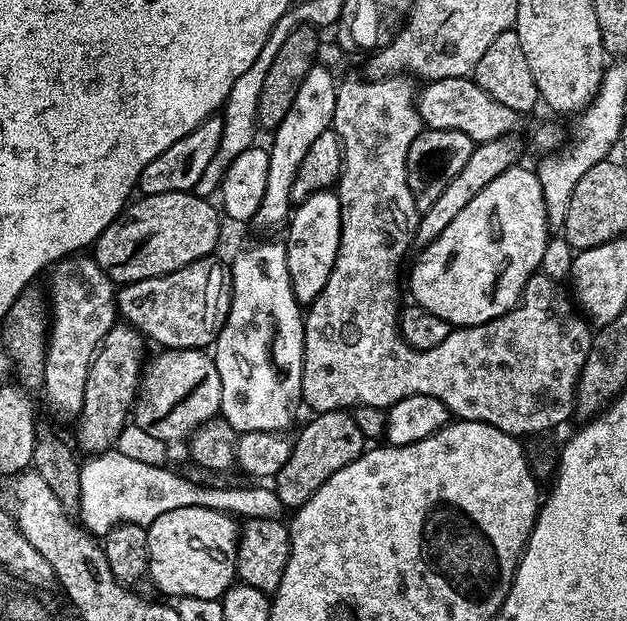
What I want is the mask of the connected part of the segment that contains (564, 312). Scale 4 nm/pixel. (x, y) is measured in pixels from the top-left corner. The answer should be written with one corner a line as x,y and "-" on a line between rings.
402,73
394,74
387,78
373,78
366,80
364,77
353,78
350,82
342,81
337,87
337,99
335,100
335,116
333,117
332,130
337,134
341,142
341,176
335,187
335,193
341,205
341,235
339,236
339,252
335,256
335,268
331,268
331,276
327,276
327,284
323,284
323,292
313,302
308,303
304,311
305,320
305,359
301,369
301,402
309,405
313,412
322,414
332,410
345,410
359,406
379,406
388,408
394,406
399,400
407,396
435,396
443,400
443,404
449,409
454,419
463,422
482,422
491,424
503,432
514,436
526,436
525,434
541,434
544,430
553,430
561,426
575,414
575,399
577,397
577,381
583,372
583,364
587,364
587,352
591,352
594,331
590,323
579,313
578,307
571,301
566,287
560,281
551,279
550,276
540,272
532,274
527,280
521,300
513,309
508,310
503,316
499,316
490,322
484,322
478,326
463,326
450,329
447,340
439,344
439,348
430,350
417,350
414,346
408,346
401,339
401,331
397,328
399,317
399,305
397,306
397,269
405,258
405,253
415,242
417,233
417,219
419,212
415,208
415,200
411,196
411,188
407,180
407,152
415,140
415,136
421,133
423,123
415,101
415,85
412,77

